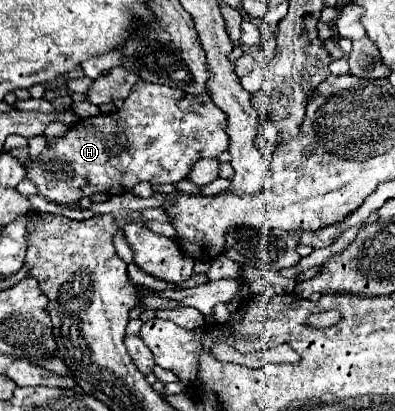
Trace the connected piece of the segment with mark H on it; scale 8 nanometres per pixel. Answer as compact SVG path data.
M136 82L124 106L110 114L98 114L92 118L82 118L68 128L60 138L52 138L48 146L38 154L38 158L26 168L26 178L36 184L38 192L50 202L62 206L76 206L84 196L92 194L124 194L130 192L138 182L156 184L176 184L186 178L190 168L200 158L214 158L228 148L226 136L226 114L212 104L210 96L192 96L180 92L180 88L170 88L162 84Z

